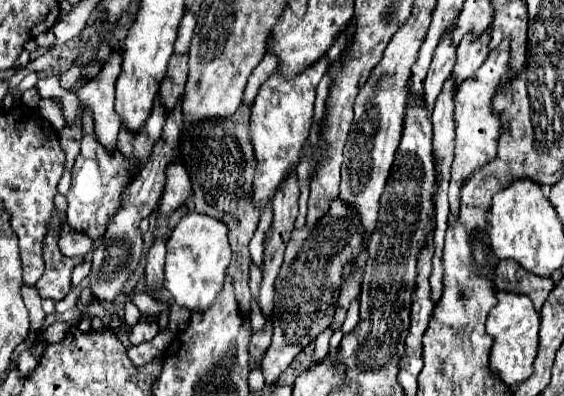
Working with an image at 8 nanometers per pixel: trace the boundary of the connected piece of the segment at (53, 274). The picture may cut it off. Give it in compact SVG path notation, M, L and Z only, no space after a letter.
M54 210L52 218L48 222L48 234L44 236L44 274L40 282L36 282L36 288L42 298L52 298L52 300L64 300L66 294L70 292L70 272L76 264L82 262L82 258L66 258L58 250L58 238L60 238L60 228L66 222L66 214Z

